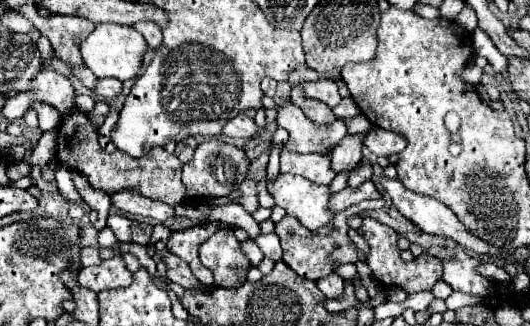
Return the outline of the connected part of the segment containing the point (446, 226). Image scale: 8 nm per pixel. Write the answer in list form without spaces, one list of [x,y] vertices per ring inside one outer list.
[[[384,173],[380,175],[380,185],[386,189],[386,193],[390,195],[390,199],[394,201],[396,209],[406,217],[410,219],[414,225],[418,225],[422,231],[426,233],[434,233],[434,235],[444,235],[444,237],[450,237],[454,241],[458,241],[458,245],[474,251],[474,253],[480,253],[480,255],[500,255],[502,249],[496,249],[496,247],[490,247],[488,243],[484,243],[482,239],[470,235],[470,231],[464,229],[464,225],[456,219],[456,215],[444,205],[440,203],[438,199],[432,199],[432,197],[426,197],[426,195],[418,195],[410,189],[406,189],[398,179],[388,179]]]

